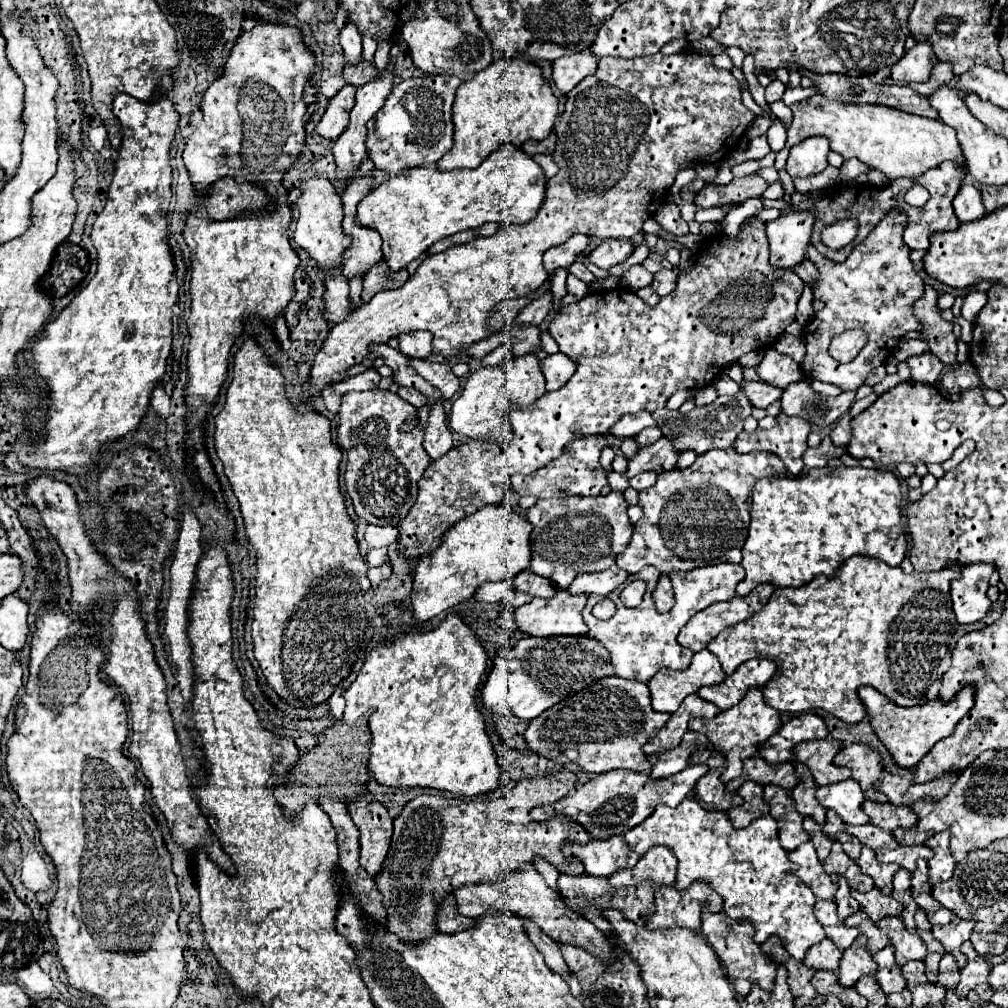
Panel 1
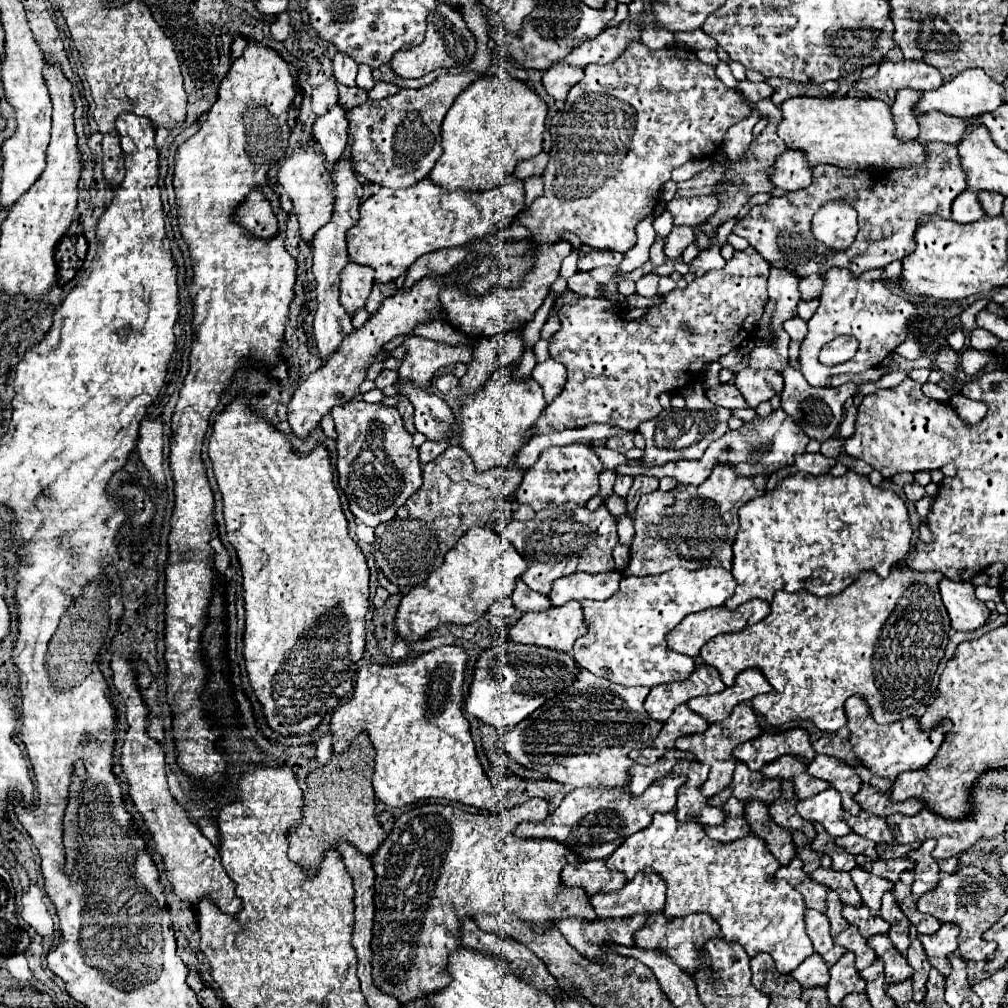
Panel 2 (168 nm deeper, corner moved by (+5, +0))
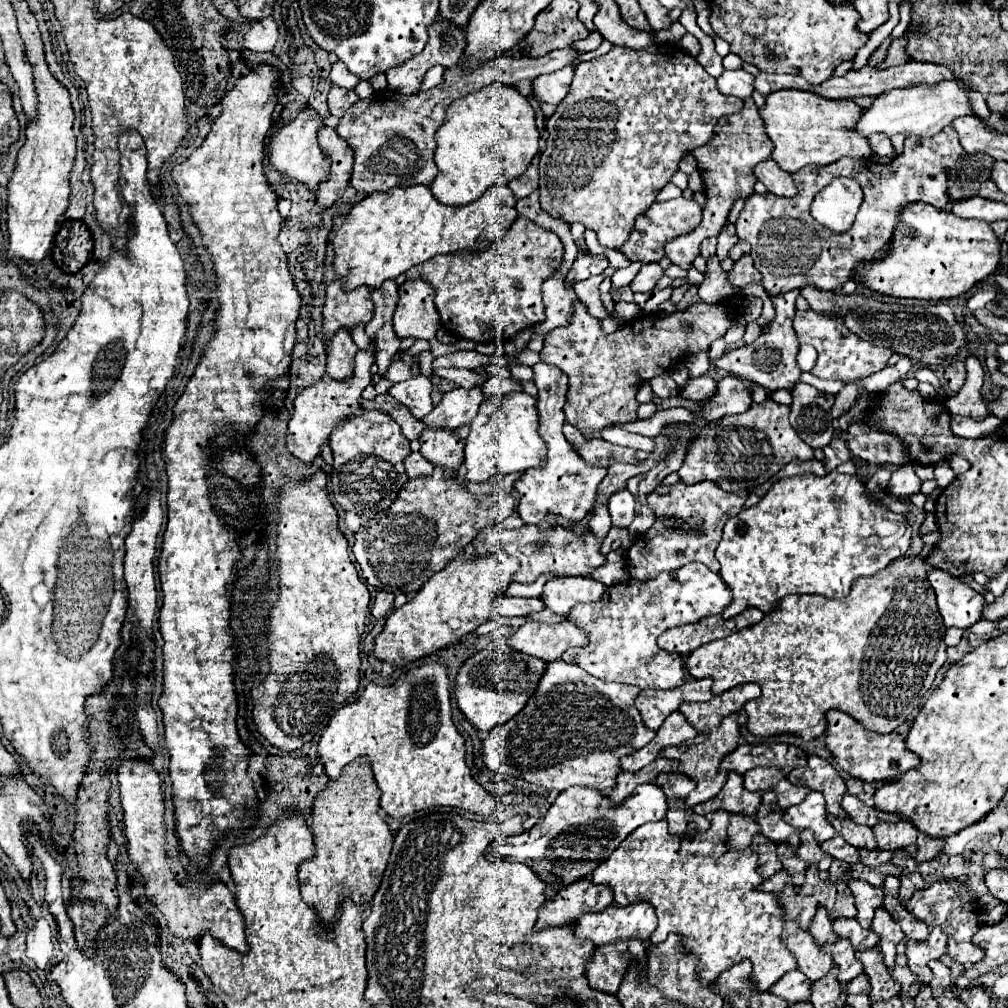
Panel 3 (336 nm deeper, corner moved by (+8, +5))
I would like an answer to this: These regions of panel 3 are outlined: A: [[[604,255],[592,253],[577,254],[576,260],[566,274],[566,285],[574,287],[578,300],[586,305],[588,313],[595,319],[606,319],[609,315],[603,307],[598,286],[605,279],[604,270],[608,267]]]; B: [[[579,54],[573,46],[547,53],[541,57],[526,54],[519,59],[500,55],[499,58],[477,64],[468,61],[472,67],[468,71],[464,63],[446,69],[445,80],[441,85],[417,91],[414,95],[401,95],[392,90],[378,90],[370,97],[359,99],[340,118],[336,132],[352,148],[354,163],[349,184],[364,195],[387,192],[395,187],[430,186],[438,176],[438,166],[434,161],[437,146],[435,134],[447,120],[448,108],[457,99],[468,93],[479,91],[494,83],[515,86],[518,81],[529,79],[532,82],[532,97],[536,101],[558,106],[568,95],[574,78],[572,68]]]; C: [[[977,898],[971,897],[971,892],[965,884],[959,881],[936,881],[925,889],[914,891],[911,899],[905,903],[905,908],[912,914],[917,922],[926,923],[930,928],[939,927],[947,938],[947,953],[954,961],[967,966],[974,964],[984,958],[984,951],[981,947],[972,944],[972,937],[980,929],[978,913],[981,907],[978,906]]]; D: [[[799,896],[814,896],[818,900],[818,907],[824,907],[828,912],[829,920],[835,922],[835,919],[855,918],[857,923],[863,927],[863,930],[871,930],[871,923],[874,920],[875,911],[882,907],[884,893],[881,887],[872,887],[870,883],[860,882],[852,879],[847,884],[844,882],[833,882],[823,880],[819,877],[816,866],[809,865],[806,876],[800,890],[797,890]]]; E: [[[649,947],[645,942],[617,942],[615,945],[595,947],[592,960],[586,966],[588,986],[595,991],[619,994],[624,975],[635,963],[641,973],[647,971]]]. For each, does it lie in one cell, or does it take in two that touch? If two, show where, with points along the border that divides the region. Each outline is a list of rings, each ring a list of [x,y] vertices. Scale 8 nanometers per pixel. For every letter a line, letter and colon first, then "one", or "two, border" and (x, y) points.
A: two, border (603, 274), (600, 273), (582, 279), (575, 287)
B: two, border (570, 66), (563, 66), (557, 70), (539, 74), (531, 81)
C: one
D: two, border (847, 884), (854, 901), (855, 917)
E: one

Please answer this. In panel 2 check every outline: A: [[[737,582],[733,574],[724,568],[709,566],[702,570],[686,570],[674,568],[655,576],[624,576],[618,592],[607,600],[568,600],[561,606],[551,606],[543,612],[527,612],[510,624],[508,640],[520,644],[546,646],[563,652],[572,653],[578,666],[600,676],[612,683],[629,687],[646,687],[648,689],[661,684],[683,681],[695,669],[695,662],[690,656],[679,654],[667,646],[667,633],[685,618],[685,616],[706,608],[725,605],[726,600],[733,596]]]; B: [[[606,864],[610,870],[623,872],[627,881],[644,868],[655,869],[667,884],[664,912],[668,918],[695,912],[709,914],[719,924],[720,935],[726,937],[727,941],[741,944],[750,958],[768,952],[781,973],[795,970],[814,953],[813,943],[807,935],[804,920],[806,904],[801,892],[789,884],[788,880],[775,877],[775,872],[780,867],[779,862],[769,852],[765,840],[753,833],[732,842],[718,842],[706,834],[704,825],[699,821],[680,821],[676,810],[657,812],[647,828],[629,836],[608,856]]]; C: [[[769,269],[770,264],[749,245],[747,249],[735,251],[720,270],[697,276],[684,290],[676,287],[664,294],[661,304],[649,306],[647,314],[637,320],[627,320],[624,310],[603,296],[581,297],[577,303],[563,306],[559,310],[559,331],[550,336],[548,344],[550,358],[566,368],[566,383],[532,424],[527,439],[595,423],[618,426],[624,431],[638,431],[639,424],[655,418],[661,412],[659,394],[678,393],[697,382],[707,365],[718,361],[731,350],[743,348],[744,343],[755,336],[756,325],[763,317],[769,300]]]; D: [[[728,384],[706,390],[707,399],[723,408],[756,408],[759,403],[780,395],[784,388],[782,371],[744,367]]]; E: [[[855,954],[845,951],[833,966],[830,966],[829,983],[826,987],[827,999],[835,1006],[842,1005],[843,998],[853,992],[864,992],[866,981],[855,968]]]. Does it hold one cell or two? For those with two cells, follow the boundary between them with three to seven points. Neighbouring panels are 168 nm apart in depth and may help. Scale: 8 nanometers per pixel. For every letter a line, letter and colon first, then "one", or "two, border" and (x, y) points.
A: two, border (580, 603), (585, 631), (573, 643), (572, 652)
B: one
C: one
D: two, border (733, 380), (734, 386), (750, 406)
E: one

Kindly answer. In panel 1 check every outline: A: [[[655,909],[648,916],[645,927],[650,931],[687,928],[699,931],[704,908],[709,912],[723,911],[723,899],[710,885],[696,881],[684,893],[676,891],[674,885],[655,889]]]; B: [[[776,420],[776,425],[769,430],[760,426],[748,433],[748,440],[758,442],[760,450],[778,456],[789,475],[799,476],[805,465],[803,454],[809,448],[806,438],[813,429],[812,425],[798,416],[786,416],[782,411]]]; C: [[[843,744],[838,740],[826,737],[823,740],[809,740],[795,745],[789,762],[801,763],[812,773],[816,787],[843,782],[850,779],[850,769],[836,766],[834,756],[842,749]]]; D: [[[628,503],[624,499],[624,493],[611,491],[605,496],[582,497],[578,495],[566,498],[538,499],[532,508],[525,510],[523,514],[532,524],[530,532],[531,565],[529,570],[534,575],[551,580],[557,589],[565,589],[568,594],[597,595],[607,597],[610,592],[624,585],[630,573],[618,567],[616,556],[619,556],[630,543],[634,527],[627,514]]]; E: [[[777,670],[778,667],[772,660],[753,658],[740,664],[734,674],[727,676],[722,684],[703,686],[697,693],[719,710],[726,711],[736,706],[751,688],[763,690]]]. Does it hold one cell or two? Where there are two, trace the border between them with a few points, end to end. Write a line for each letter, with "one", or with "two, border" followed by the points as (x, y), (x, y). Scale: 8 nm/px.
A: one
B: one
C: one
D: two, border (614, 562), (612, 565), (597, 571), (580, 572), (565, 589)
E: one

